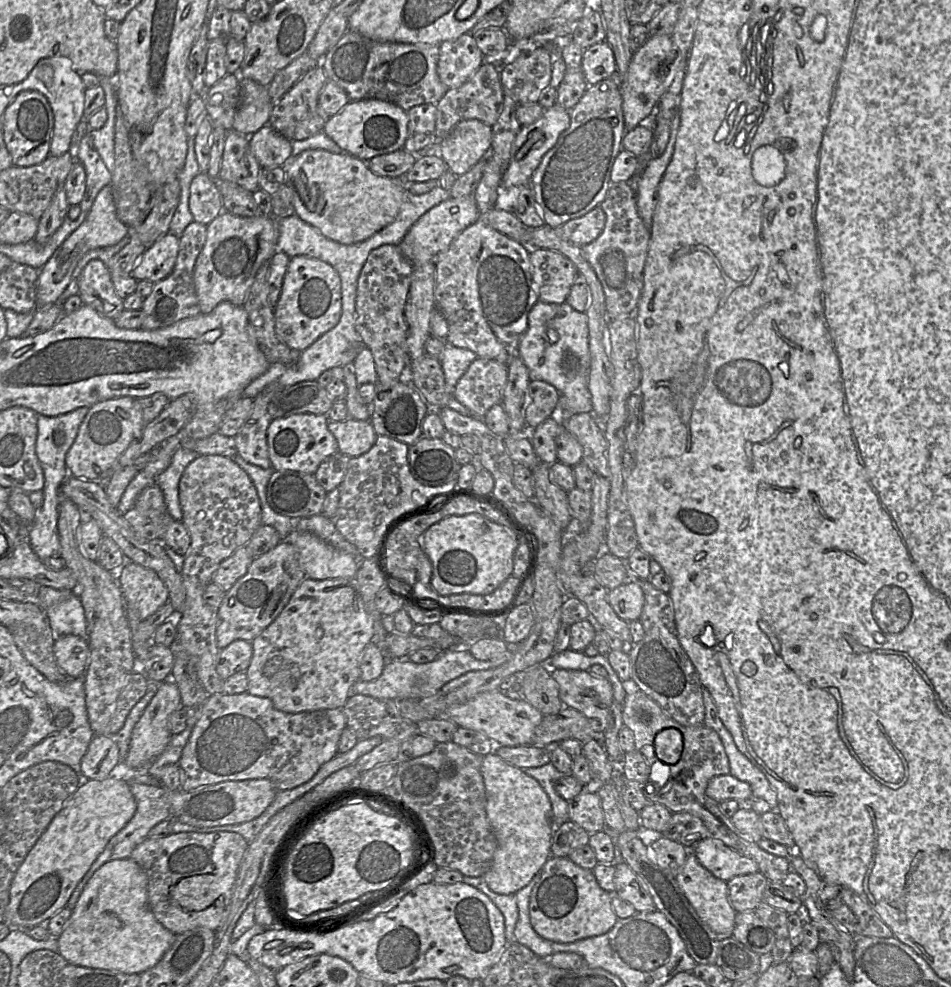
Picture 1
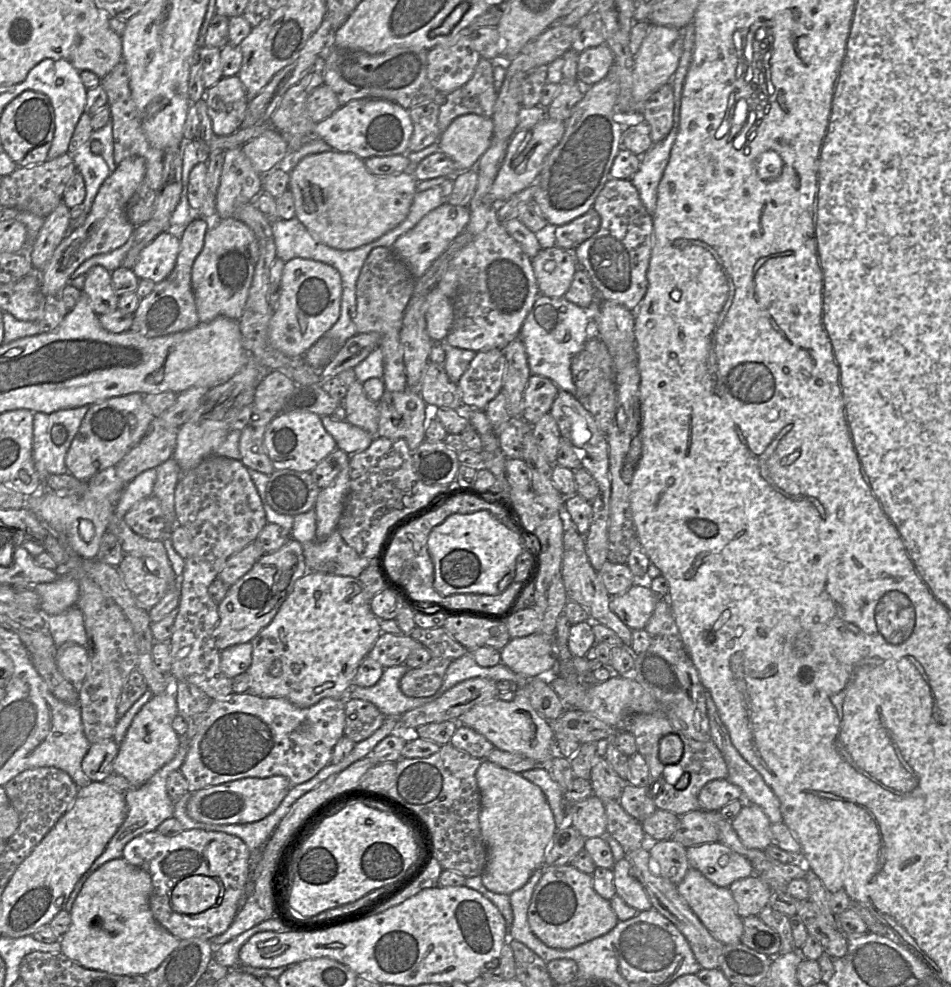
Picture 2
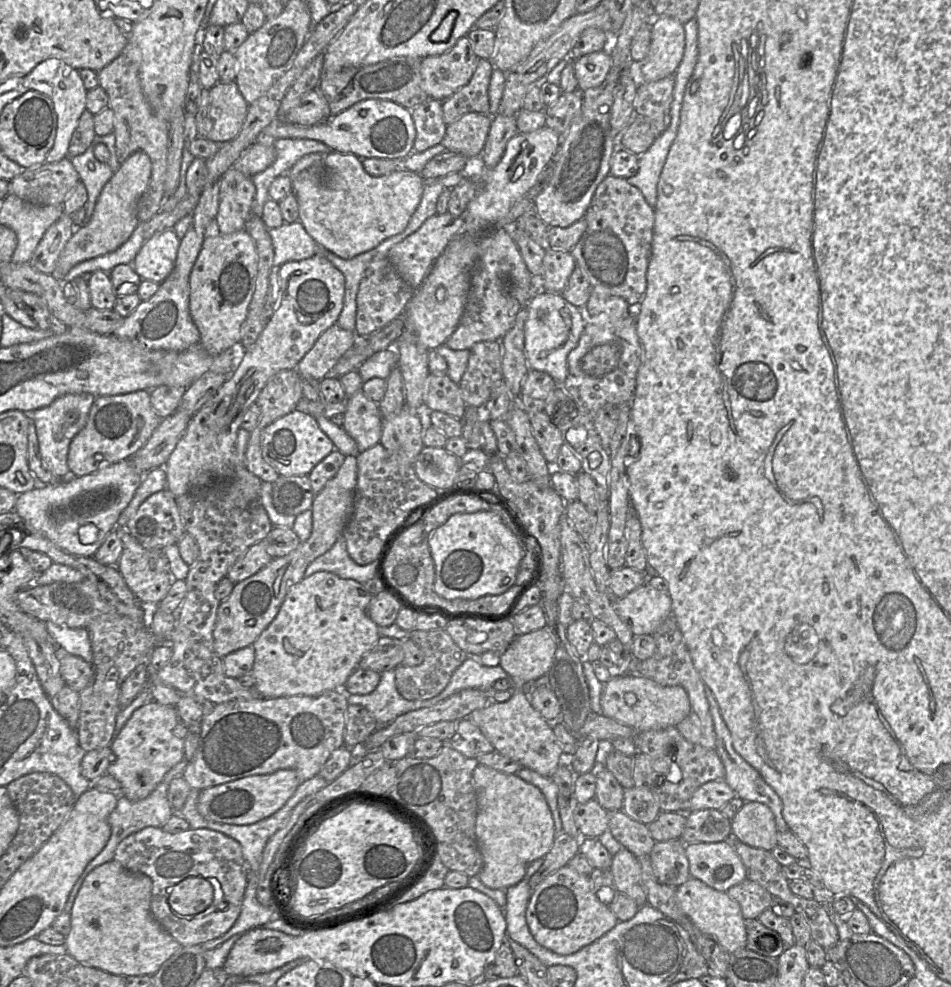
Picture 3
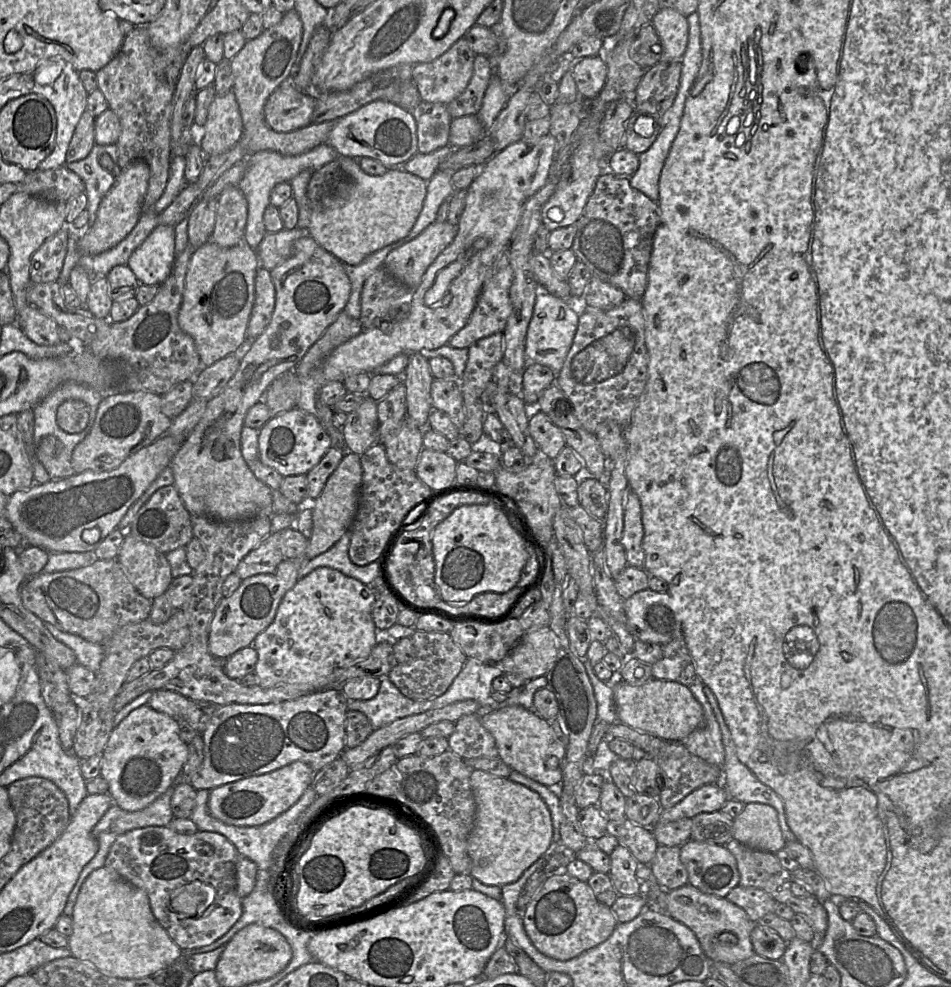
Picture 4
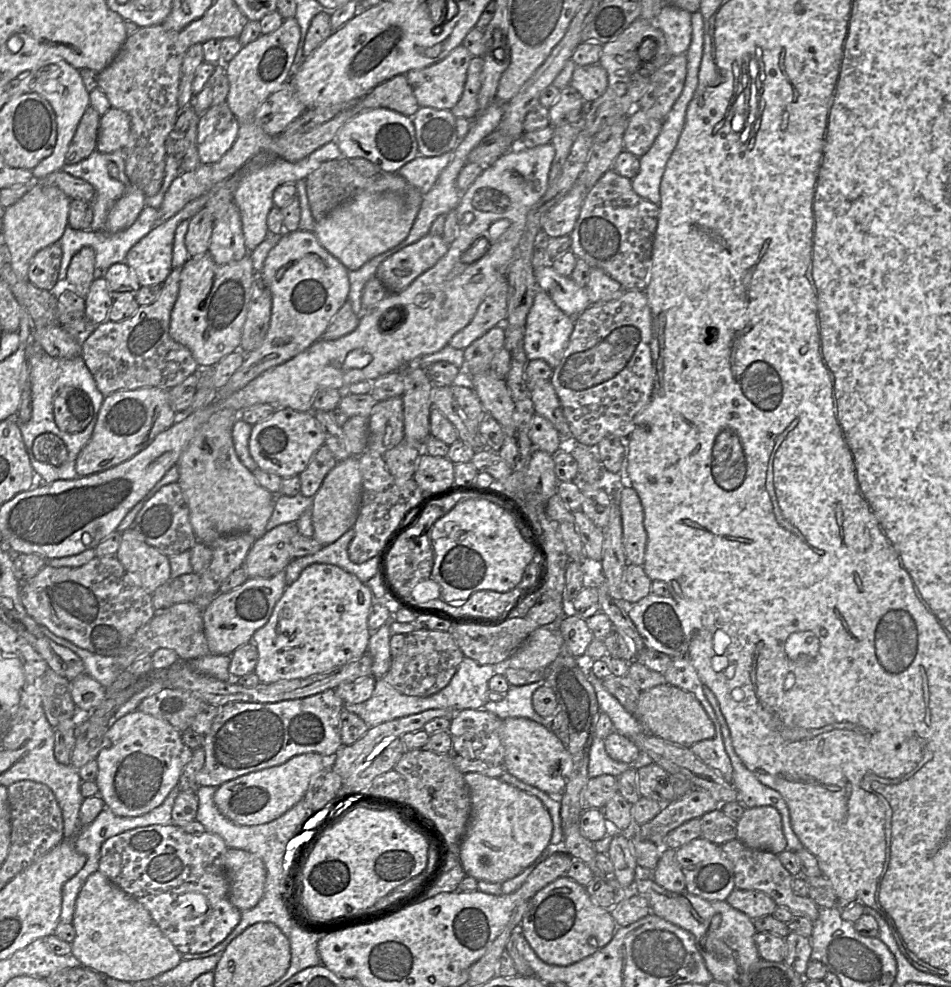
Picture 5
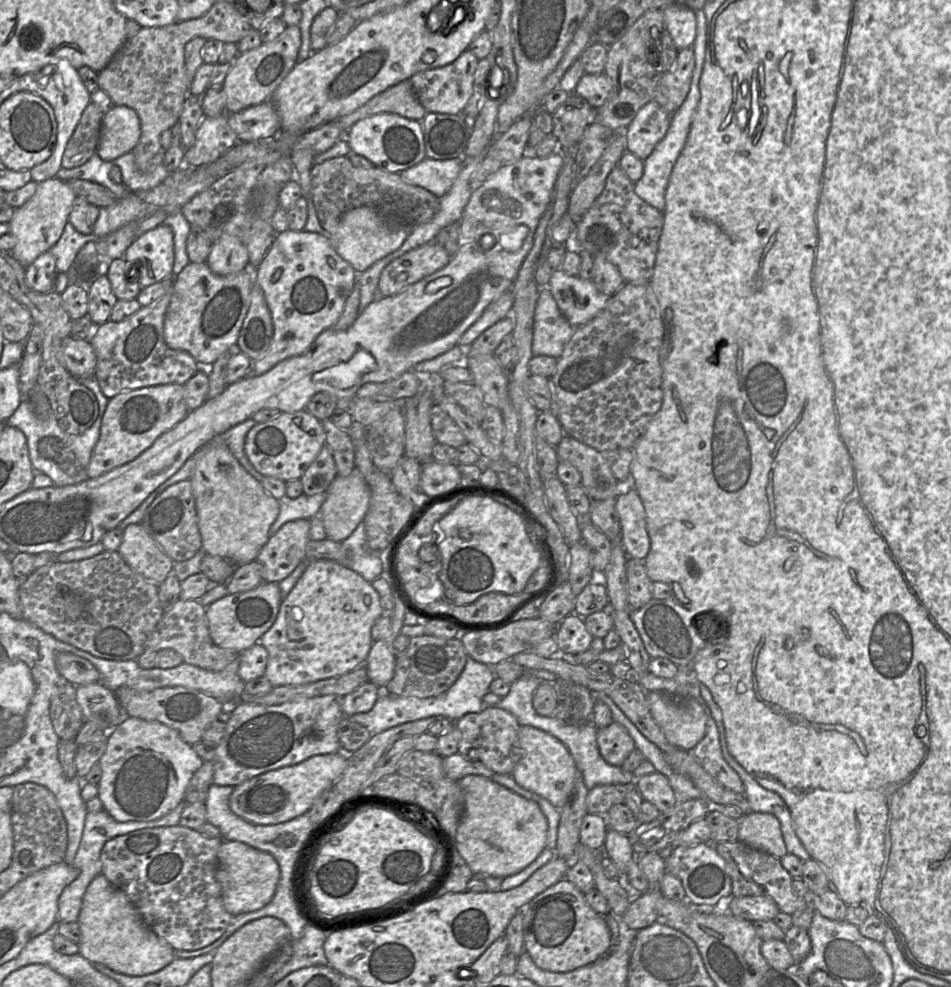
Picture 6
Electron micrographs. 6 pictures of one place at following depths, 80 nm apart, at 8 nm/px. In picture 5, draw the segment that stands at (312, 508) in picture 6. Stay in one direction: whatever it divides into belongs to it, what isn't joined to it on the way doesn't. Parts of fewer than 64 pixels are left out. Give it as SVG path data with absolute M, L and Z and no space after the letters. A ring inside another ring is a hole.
M301 493L288 497L279 494L275 497L275 508L266 525L266 531L270 531L275 527L286 524L296 523L300 516L311 509L313 497L306 497Z

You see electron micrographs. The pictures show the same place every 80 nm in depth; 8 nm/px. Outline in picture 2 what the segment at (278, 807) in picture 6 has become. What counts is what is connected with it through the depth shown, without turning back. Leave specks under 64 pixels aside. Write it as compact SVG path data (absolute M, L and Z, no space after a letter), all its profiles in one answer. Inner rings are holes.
M287 777L243 778L192 793L187 813L197 822L214 825L247 824L262 820L274 812L291 788Z

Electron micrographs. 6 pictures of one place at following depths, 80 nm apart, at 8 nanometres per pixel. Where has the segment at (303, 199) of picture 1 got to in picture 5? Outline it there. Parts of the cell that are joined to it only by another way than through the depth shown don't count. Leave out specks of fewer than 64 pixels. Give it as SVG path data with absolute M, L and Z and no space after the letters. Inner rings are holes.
M414 187L404 192L362 191L316 222L313 230L320 244L349 271L397 246L409 234L420 210L423 193Z

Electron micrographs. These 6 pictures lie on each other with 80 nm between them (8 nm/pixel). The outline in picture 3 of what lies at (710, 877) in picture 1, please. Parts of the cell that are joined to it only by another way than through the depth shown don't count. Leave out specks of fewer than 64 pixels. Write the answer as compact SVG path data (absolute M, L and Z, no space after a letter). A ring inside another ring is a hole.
M690 877L677 887L676 897L683 912L703 933L710 935L723 949L732 953L746 948L746 926L740 905L727 892L717 891L699 879Z

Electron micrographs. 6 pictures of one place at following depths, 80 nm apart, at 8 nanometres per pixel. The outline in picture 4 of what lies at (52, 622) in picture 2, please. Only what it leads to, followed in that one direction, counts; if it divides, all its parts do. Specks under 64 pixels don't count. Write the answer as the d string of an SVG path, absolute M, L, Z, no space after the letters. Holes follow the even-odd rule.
M45 623L49 633L59 642L65 644L76 655L77 663L97 673L104 656L103 647L83 639L80 636L64 632L52 624Z

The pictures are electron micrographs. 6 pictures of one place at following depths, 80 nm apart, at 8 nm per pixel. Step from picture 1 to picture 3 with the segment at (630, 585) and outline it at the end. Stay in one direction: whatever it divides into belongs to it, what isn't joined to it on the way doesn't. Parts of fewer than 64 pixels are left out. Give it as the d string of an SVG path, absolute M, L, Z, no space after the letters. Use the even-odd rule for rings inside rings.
M647 583L616 600L615 610L634 636L653 635L665 619L674 616L668 592Z

